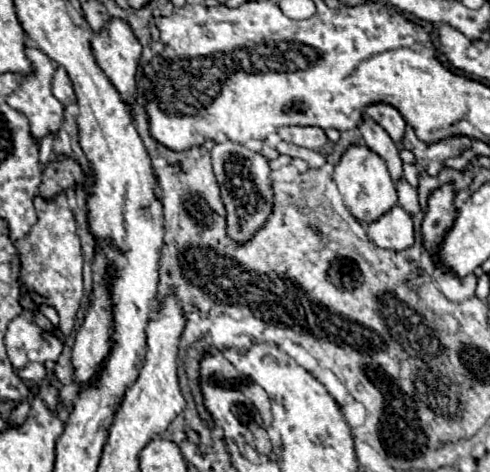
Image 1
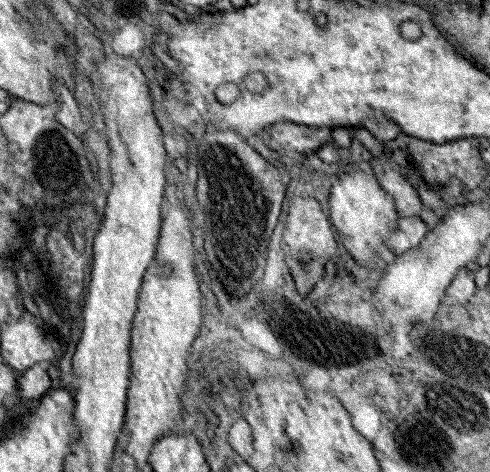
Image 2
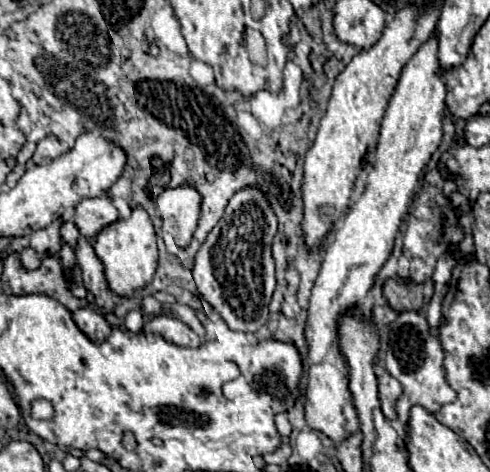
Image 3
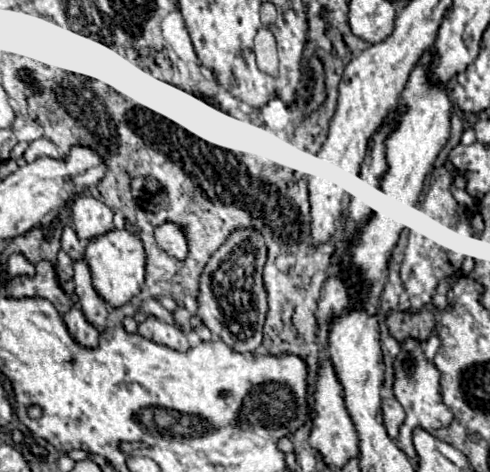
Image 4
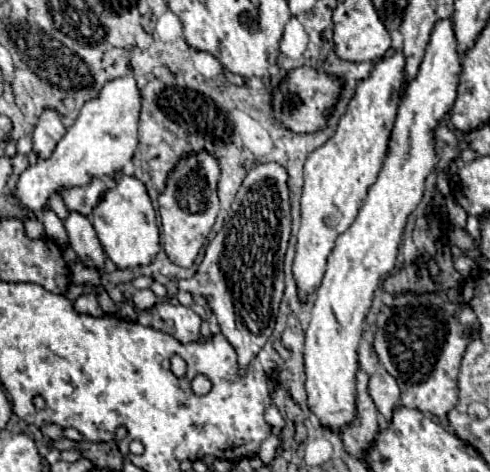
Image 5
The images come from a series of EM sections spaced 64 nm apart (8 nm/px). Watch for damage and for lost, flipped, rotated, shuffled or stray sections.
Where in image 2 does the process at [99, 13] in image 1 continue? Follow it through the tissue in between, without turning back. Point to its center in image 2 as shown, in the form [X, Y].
[88, 50]

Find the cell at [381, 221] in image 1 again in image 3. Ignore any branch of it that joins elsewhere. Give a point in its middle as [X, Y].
[93, 215]

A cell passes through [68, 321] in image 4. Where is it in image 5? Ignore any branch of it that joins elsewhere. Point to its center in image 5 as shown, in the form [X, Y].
[87, 305]

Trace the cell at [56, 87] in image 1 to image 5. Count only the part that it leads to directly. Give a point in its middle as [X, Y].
[383, 389]

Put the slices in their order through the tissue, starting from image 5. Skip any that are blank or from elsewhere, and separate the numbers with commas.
5, 2, 3, 4, 1

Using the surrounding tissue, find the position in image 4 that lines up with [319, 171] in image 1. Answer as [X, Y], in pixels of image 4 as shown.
[156, 296]

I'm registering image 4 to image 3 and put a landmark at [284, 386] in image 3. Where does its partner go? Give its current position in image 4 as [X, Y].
[284, 405]

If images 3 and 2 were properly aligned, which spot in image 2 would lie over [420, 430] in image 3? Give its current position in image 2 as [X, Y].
[25, 78]

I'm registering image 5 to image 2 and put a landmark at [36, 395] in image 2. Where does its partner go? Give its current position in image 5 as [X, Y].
[485, 128]

